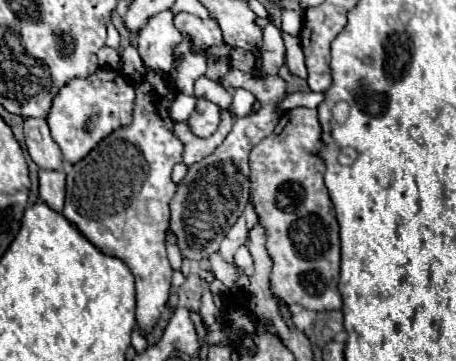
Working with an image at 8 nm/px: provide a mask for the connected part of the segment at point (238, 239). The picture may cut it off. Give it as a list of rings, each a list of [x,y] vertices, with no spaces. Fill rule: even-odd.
[[[241,216],[241,218],[237,220],[237,228],[231,228],[231,230],[227,232],[227,236],[223,238],[223,242],[221,242],[221,250],[219,250],[221,258],[223,258],[227,264],[233,264],[233,256],[235,256],[237,248],[243,246],[243,244],[247,244],[247,240],[249,240],[249,230],[247,230],[247,226],[245,226],[245,218]]]

